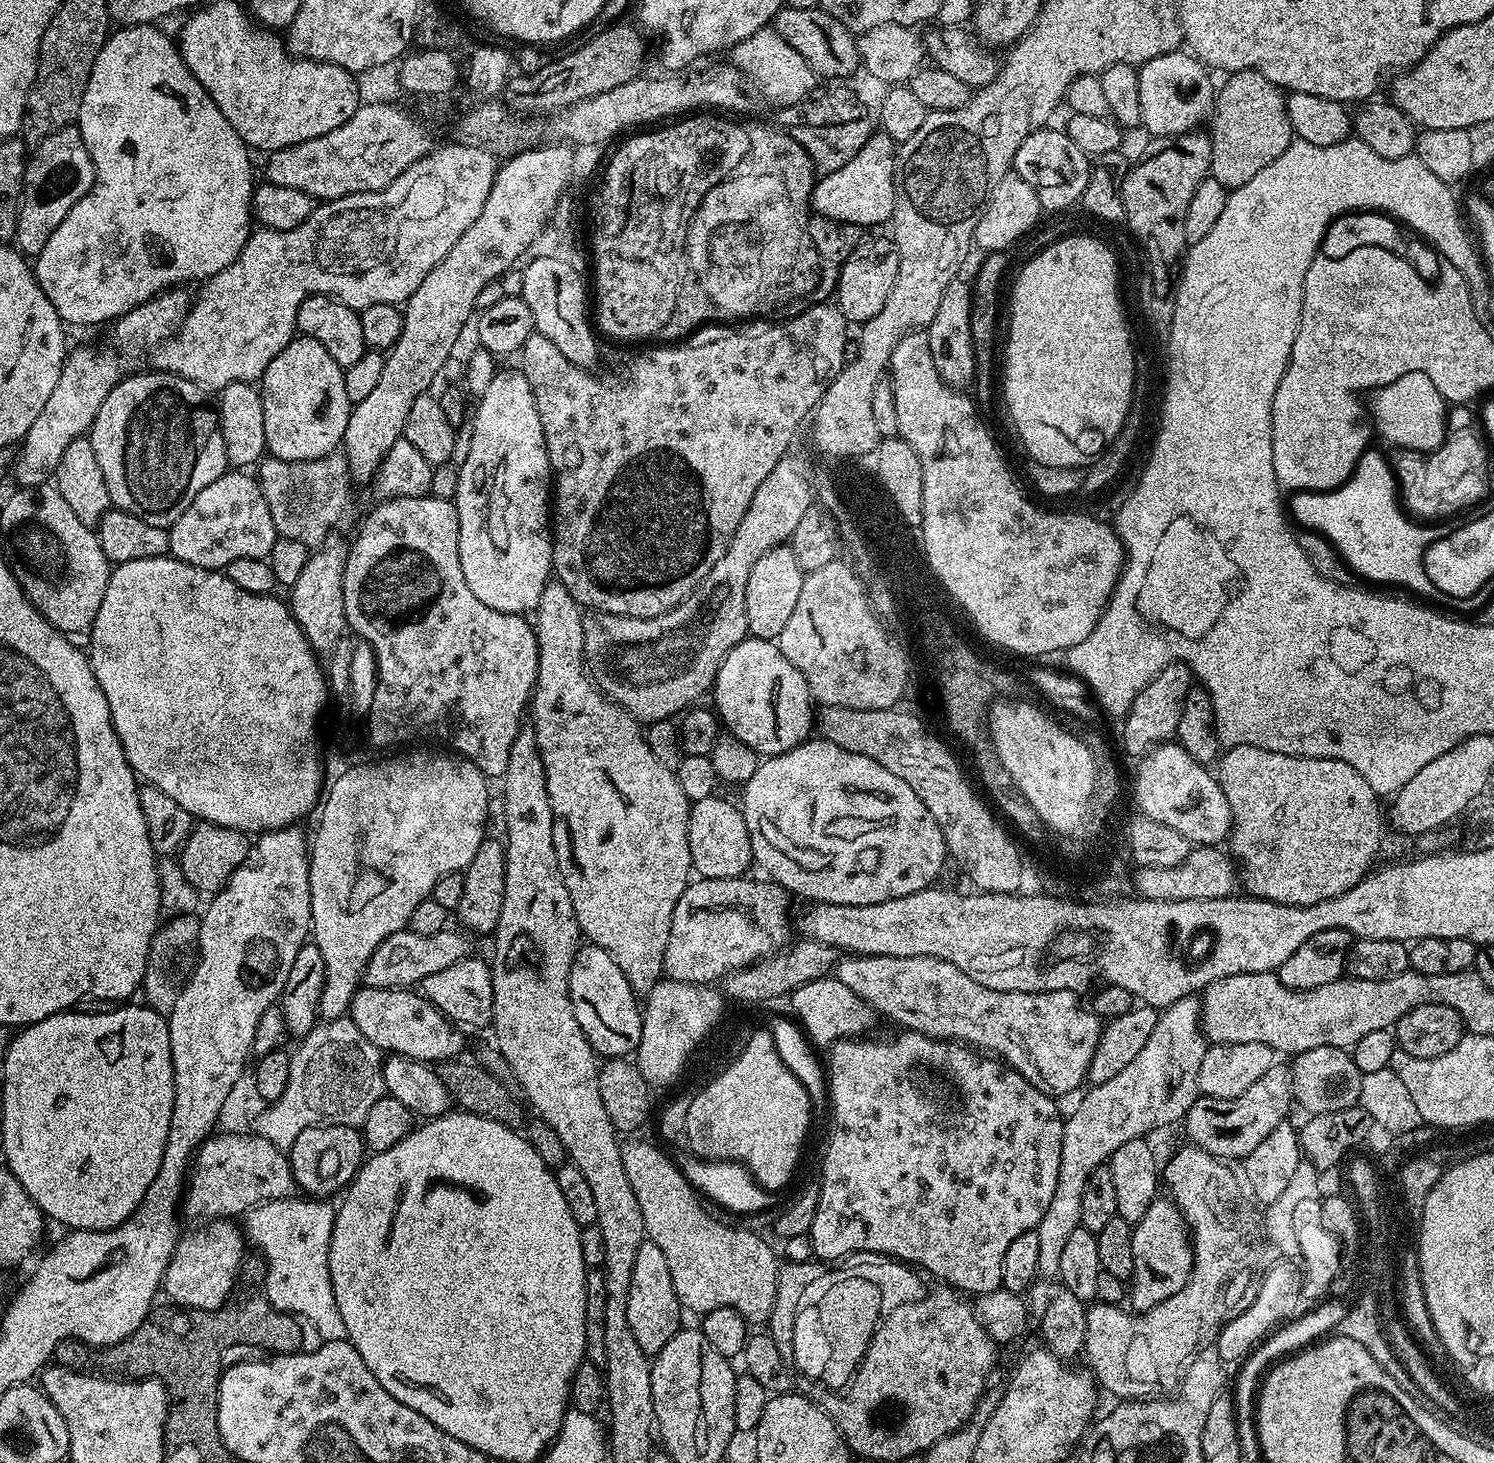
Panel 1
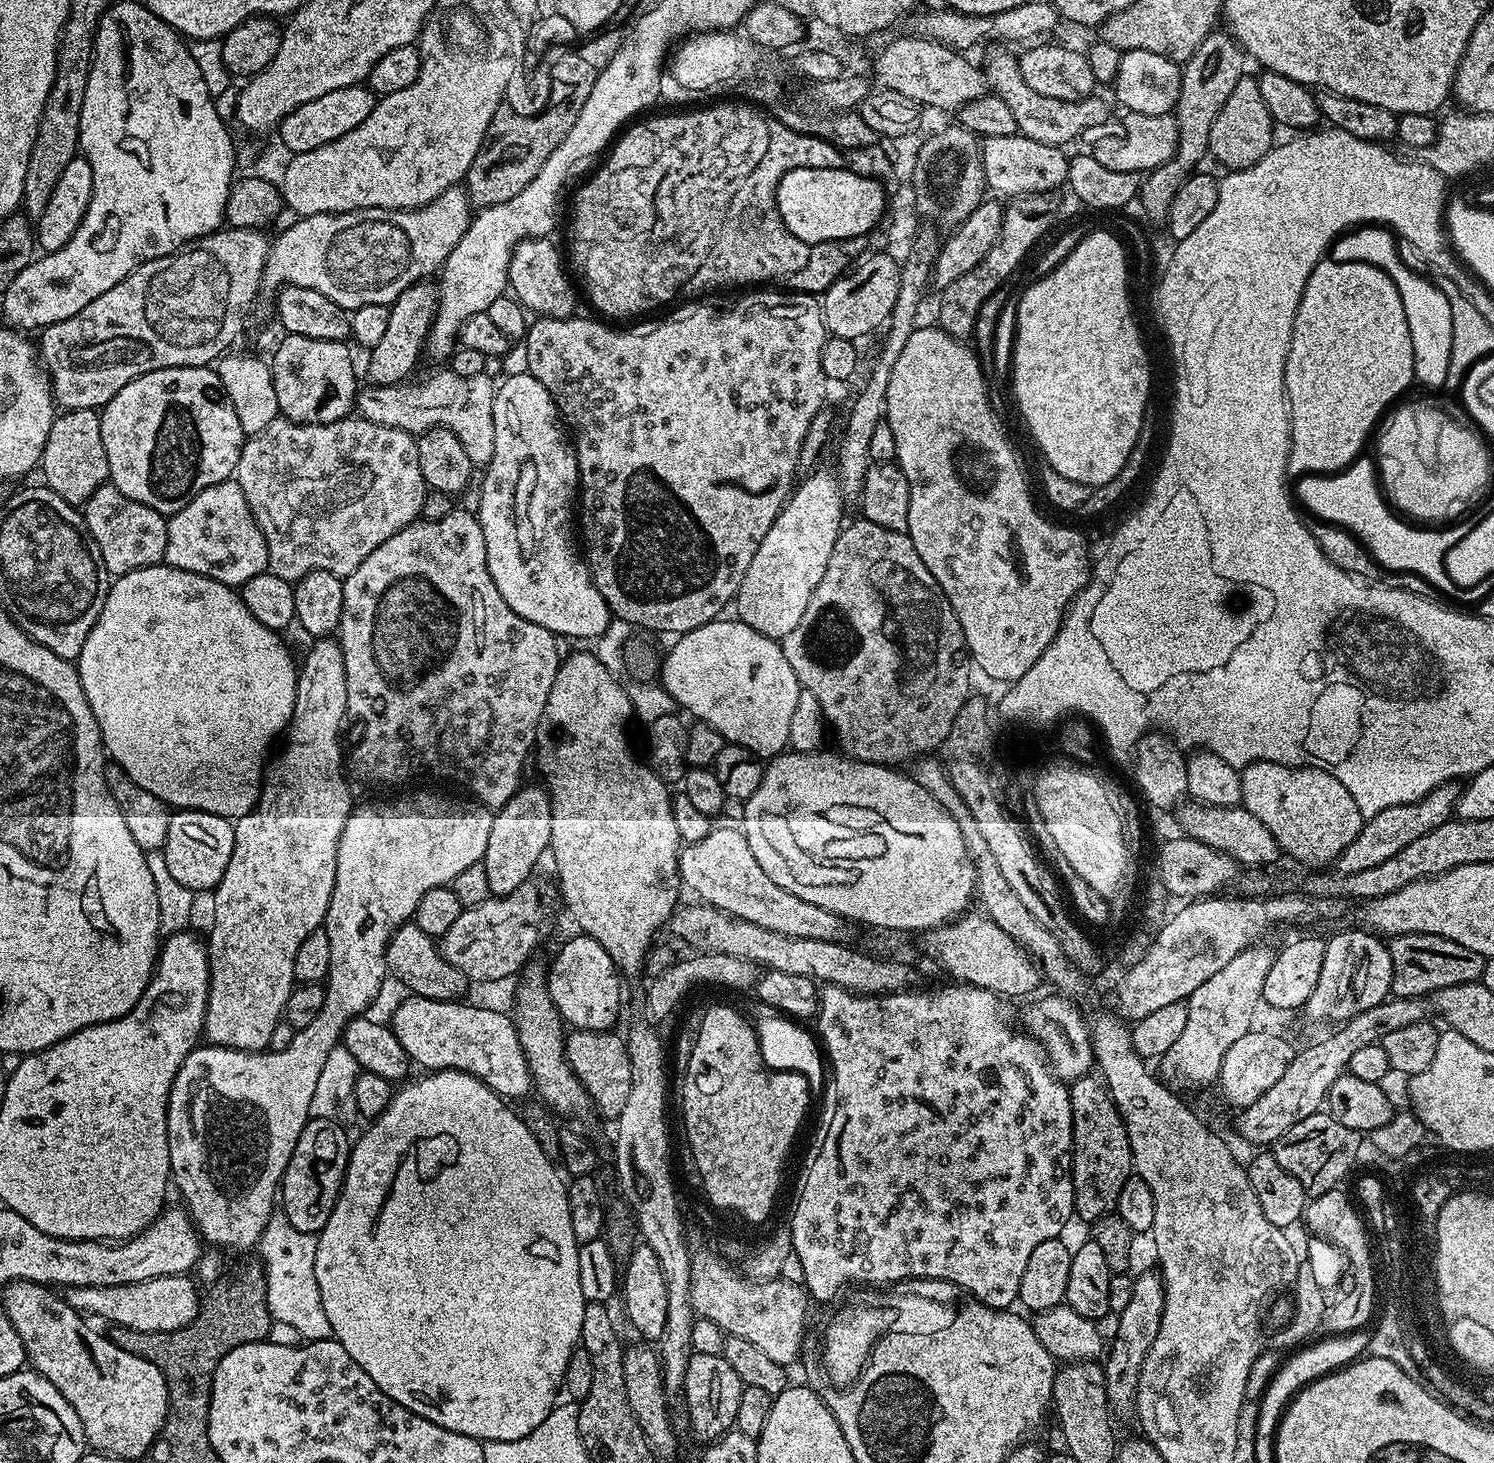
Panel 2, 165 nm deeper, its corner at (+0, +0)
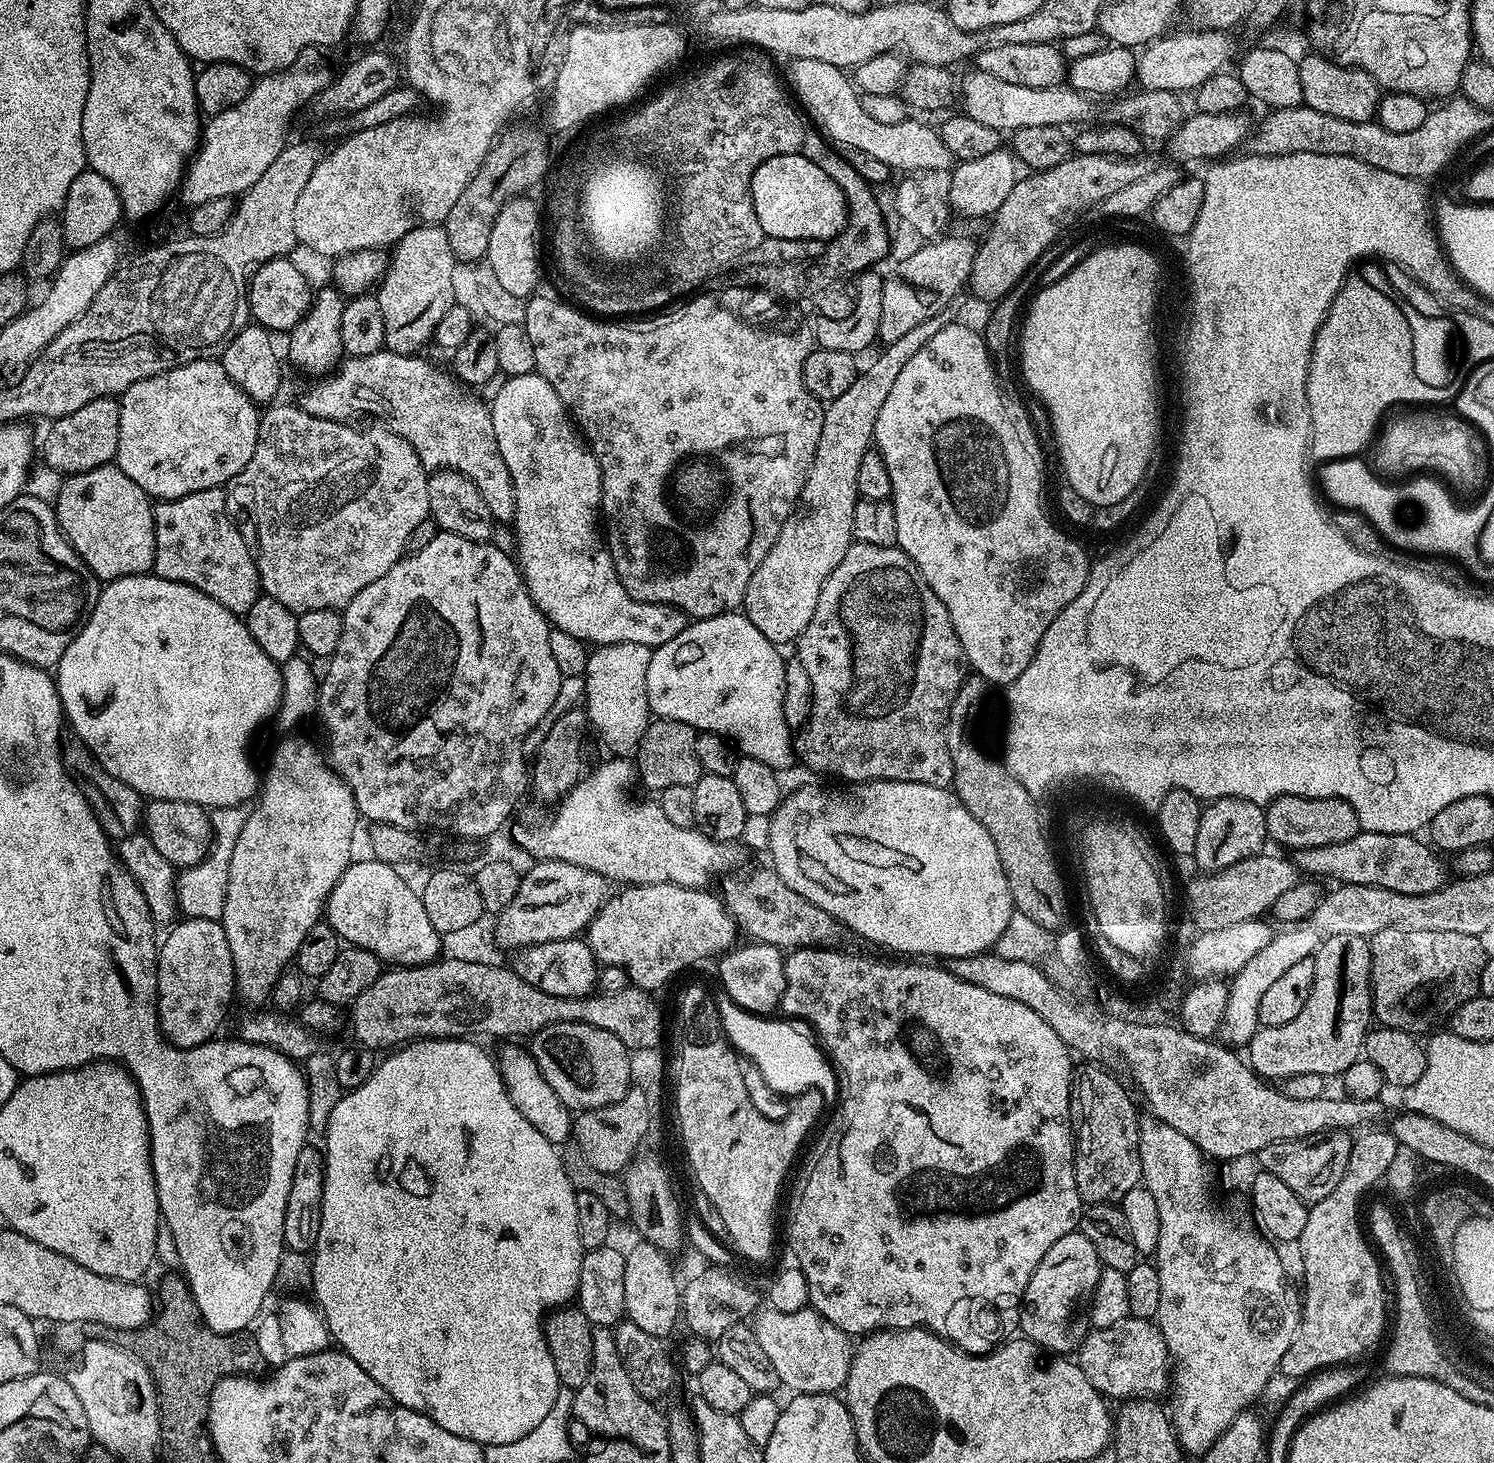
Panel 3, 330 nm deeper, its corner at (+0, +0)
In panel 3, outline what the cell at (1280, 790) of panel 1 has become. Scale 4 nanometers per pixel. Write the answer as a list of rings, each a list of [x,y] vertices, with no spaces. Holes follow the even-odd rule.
[[[1280,796],[1266,808],[1268,835],[1287,850],[1326,846],[1346,842],[1361,832],[1358,814],[1350,802],[1338,798],[1306,798],[1305,796]]]

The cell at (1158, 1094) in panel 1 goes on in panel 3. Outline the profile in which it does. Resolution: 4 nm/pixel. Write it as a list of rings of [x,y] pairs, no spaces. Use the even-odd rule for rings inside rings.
[[[1311,926],[1285,927],[1273,935],[1270,946],[1265,946],[1264,949],[1258,950],[1258,954],[1254,954],[1254,958],[1250,958],[1250,962],[1246,962],[1246,966],[1242,966],[1242,970],[1235,974],[1230,982],[1226,1014],[1219,1030],[1219,1035],[1221,1037],[1225,1036],[1223,1039],[1229,1045],[1247,1045],[1248,1041],[1256,1033],[1257,1028],[1261,1027],[1260,1019],[1258,1018],[1258,1006],[1262,1003],[1262,998],[1266,995],[1267,988],[1284,971],[1290,970],[1290,966],[1295,966],[1297,962],[1302,962],[1303,960],[1313,959],[1316,951],[1320,949],[1321,939],[1320,933]]]

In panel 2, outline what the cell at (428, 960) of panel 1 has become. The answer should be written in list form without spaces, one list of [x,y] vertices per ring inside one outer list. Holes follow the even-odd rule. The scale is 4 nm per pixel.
[[[527,880],[505,896],[492,896],[473,908],[463,909],[454,926],[439,937],[440,953],[469,981],[515,977],[529,963],[532,951],[544,940],[558,908],[558,888],[544,880]]]

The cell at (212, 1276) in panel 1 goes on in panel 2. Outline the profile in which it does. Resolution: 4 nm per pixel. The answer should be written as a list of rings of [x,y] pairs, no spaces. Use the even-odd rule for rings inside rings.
[[[185,1274],[150,1278],[146,1282],[134,1282],[126,1286],[69,1288],[66,1299],[76,1312],[89,1317],[101,1316],[109,1320],[112,1326],[133,1328],[139,1332],[173,1332],[189,1324],[200,1313],[202,1296],[196,1293],[196,1288],[197,1281]]]

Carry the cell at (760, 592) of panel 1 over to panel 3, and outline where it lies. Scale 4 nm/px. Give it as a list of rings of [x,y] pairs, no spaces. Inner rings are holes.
[[[952,301],[944,307],[936,318],[926,318],[914,330],[909,330],[898,342],[883,345],[882,350],[868,364],[868,369],[857,371],[853,384],[845,390],[840,397],[827,401],[824,417],[822,418],[822,438],[818,438],[818,450],[814,450],[814,462],[808,471],[804,488],[800,492],[800,499],[792,512],[792,517],[785,522],[774,546],[770,546],[770,554],[762,558],[762,566],[754,570],[754,578],[750,578],[750,586],[746,586],[743,615],[747,616],[762,634],[772,644],[785,646],[791,642],[799,641],[801,634],[810,626],[810,618],[814,618],[814,606],[818,606],[818,594],[822,594],[822,586],[826,578],[846,558],[846,550],[852,543],[852,527],[854,526],[854,506],[857,502],[856,483],[858,482],[858,465],[862,463],[862,454],[870,451],[873,443],[874,422],[878,418],[878,410],[882,410],[882,402],[886,402],[890,394],[890,386],[898,379],[898,370],[934,338],[937,329],[955,323],[959,319],[960,302]]]

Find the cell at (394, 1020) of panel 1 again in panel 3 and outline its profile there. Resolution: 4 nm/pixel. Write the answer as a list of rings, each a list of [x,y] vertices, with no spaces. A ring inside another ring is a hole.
[[[516,1042],[505,1044],[508,1045],[501,1050],[500,1056],[498,1055],[498,1067],[510,1102],[518,1106],[518,1114],[522,1114],[522,1118],[526,1118],[526,1122],[530,1122],[530,1126],[534,1126],[534,1130],[542,1134],[542,1138],[546,1138],[551,1144],[563,1145],[572,1136],[573,1109],[565,1106],[562,1098],[558,1098],[554,1090],[550,1090],[550,1082],[546,1082],[546,1078],[538,1070],[532,1053],[527,1047],[519,1048],[516,1045],[519,1043]]]

